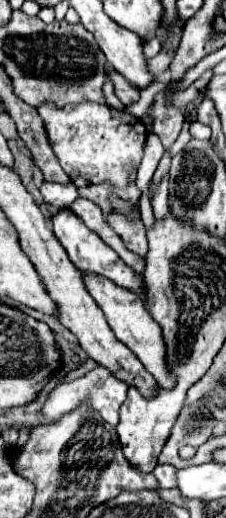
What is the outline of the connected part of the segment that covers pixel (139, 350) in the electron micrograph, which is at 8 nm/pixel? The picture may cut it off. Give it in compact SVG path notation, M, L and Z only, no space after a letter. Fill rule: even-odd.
M82 271L80 275L84 279L84 285L86 285L86 291L90 293L90 297L104 311L104 315L108 319L108 325L114 331L116 339L122 341L140 359L140 363L154 375L154 379L160 383L160 387L172 387L174 385L174 375L168 373L168 369L166 369L166 347L164 347L164 341L162 341L162 329L150 317L150 313L146 313L142 297L128 291L128 289L122 289L116 283L110 283L110 279L106 279L102 275L94 275L94 273L88 273L88 271Z

